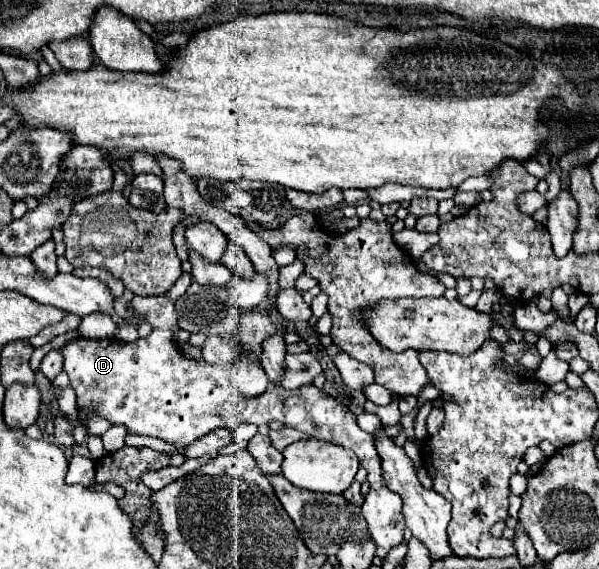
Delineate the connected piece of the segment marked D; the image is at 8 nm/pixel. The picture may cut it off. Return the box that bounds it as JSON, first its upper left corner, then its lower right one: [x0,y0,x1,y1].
[58,273,404,551]

